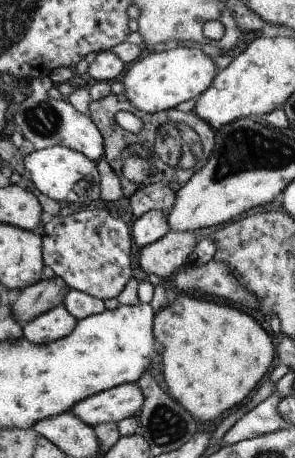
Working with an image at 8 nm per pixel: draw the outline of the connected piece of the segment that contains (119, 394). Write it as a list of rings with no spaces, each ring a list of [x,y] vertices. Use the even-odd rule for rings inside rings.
[[[135,383],[120,384],[106,391],[88,396],[84,401],[73,405],[72,413],[80,417],[86,425],[118,423],[132,417],[143,406],[144,393]]]

